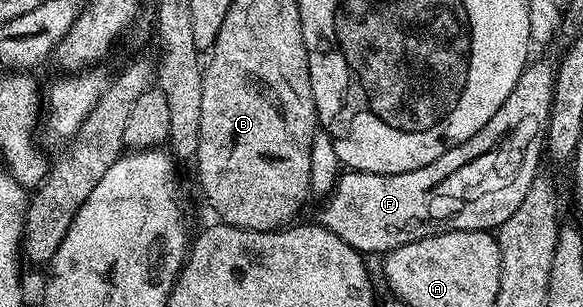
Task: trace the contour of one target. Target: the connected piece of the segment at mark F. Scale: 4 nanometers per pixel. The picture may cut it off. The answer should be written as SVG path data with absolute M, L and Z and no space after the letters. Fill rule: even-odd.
M526 70L521 73L519 82L515 82L515 90L511 90L511 94L507 94L507 102L503 102L503 106L499 106L499 110L495 110L495 118L491 118L491 122L487 122L487 126L483 126L483 130L479 130L471 138L467 138L467 142L463 142L459 146L455 146L451 150L447 150L447 154L439 154L439 158L435 158L435 162L427 162L427 166L419 166L419 170L411 170L403 174L371 174L370 172L355 172L352 170L342 171L337 177L337 187L333 189L328 197L329 205L325 208L325 213L319 216L320 223L324 224L327 230L331 230L335 234L339 234L339 238L343 238L343 242L347 242L356 252L362 254L370 254L369 252L381 252L380 254L388 254L395 251L399 246L407 246L411 242L419 242L423 238L431 238L438 236L444 232L488 232L500 228L503 222L507 222L507 218L511 218L511 214L515 214L515 210L519 210L519 202L523 202L523 197L527 194L527 190L531 186L531 182L539 175L537 168L541 164L541 156L543 160L543 137L546 135L549 127L549 111L553 105L553 76L547 74L544 76L541 72L532 72ZM485 134L491 140L501 140L501 142L517 142L517 152L519 152L519 162L523 160L523 164L517 164L517 188L503 188L497 190L497 194L493 196L493 200L485 200L483 196L483 204L473 204L473 206L463 206L457 212L453 212L453 206L427 206L431 202L429 190L443 180L447 174L451 174L455 168L459 168L463 162L467 162L469 158L481 154L487 148L487 140ZM485 210L491 212L491 216L485 216Z

